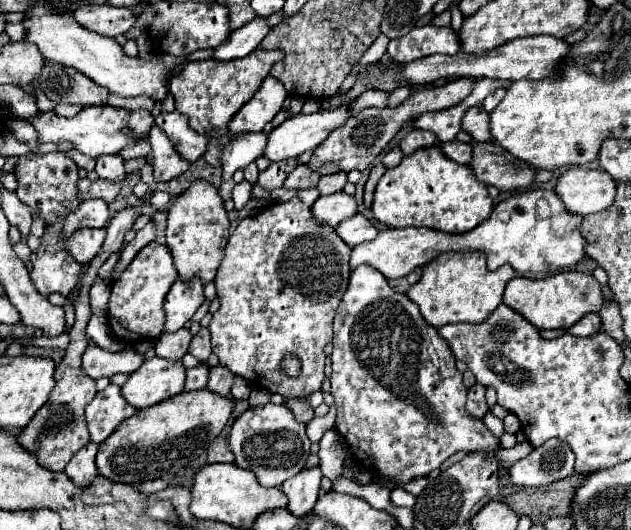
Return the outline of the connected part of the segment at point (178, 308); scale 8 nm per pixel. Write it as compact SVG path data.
M194 277L194 281L182 281L176 279L172 289L166 295L164 311L166 311L166 325L164 331L178 331L192 319L192 315L198 311L198 307L204 303L202 293L202 281Z

